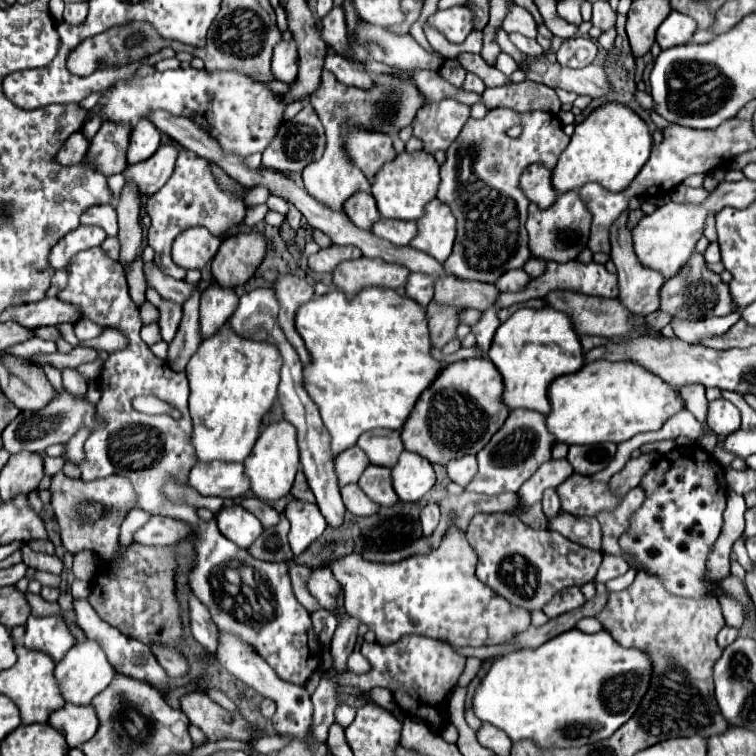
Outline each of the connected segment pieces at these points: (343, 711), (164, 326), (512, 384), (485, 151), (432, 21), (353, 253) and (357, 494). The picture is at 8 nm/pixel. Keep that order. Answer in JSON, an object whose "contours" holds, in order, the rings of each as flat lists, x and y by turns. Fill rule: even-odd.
{"contours":[[[339,705,337,711,335,711,335,721,341,725,341,727,347,727,353,719,355,719,355,707,349,707,349,705]],[[147,287,147,301,153,303,161,311,161,317,159,317,161,337,163,337,163,341,171,343,175,337,175,331,181,323,181,305,169,303,167,299,161,299,161,295,157,295,157,291,151,287]],[[525,307,515,311,505,323,499,325,487,355,503,377,503,403,509,409,525,407,543,415,551,411,547,391,553,379,575,373,583,367,583,349,579,337,573,331,571,319,553,307]],[[499,107,491,109,485,119,470,118,459,139,451,143,447,149,447,159,441,165,441,185,437,191,437,199,447,203,457,219,457,237,453,245,453,253,449,255,447,263,443,265,447,273,461,277,461,279,473,279,483,283,495,283,505,271,523,267,529,259,527,249,527,197,519,191,519,175,523,169,531,163,541,163,543,167,552,170,559,159,559,153,569,145,569,137,563,131,563,125,557,115,547,111,534,111,525,113,525,119,513,109],[513,125,521,125,523,133,517,139,511,139,505,135,505,131]],[[467,5,451,7,431,15,427,19,427,25,443,33,451,43,463,43,465,37,473,31,473,13,469,11]],[[331,245,327,249,319,249,315,255,309,257,309,267,315,273,331,273,341,261,357,259,361,251,353,245]],[[345,485,341,489,343,495,343,503,345,507,353,513,353,515,373,515,379,511,379,505,375,501,371,501,359,485]]]}

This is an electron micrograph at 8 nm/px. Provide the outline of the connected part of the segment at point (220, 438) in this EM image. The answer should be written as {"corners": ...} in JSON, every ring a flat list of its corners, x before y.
{"corners":[[225,323,213,337,201,343,201,351,193,355,185,375,189,379,191,397,189,411,193,419,191,443,201,461,237,461,243,463,251,453,261,419,277,399,279,369,283,359,277,345,265,341,249,341,237,335]]}

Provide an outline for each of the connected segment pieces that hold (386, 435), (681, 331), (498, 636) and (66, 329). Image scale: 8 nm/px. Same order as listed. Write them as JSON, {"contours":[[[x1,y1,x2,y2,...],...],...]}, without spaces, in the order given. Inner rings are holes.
{"contours":[[[375,429,363,433,357,445,367,453,373,465,383,465,383,467,393,467,403,451,399,431,391,431,391,429]],[[729,313,725,317,713,317,713,319,701,319,697,323,691,321,681,321,677,317,673,317,671,325,675,329,675,335,687,343,693,341,703,341,709,337,717,337,723,335,725,331,729,331,737,321,741,319,739,313]],[[449,521,441,545,427,555,413,555,397,563,371,563,361,559,361,555,351,553,341,559,329,561,327,567,343,585,347,607,345,611,357,617,361,623,367,623,369,629,377,635,377,643,395,643,403,635,425,635,431,639,447,639,451,645,457,647,481,647,505,643,521,631,527,631,531,625,529,611,509,605,505,597,493,593,485,583,477,579,477,553,469,545,465,531,461,527,455,527,453,521]],[[63,323,58,325,57,328,61,331,62,338,72,346,76,347,80,344,80,341,74,333,74,325,70,323]]]}

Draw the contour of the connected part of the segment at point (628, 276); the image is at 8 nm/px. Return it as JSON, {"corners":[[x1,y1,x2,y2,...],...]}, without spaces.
{"corners":[[629,209,621,215,621,219,617,219,617,223,613,223,613,231,609,231,609,241,611,241,611,259,617,267,617,275,619,275,619,301,633,313,641,313,641,315,649,315,653,311,659,309,659,289,665,283,663,275,653,271,653,269,645,269,637,263,637,257,633,253,633,245,631,245,631,233,627,229,627,215]]}

